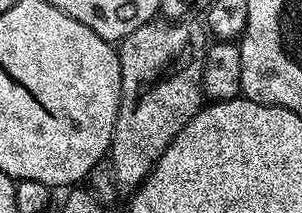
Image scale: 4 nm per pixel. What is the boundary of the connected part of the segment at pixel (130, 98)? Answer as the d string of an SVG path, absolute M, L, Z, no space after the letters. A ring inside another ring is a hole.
M153 20L142 28L130 32L119 43L120 71L122 72L122 92L118 120L114 124L114 136L110 159L114 168L116 183L128 192L148 177L152 165L166 152L166 148L190 124L192 117L205 105L206 99L202 88L202 68L204 57L210 45L209 35L205 27L193 20Z

